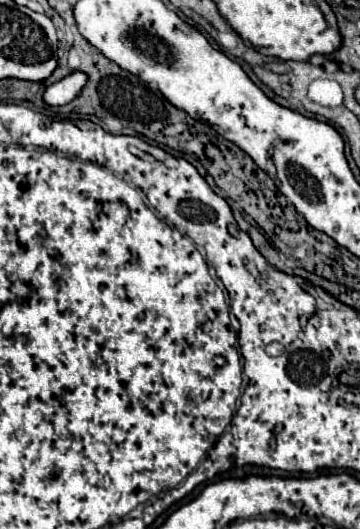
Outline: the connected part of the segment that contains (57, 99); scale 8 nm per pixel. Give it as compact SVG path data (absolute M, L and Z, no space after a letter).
M73 71L67 77L63 77L61 81L49 85L43 93L43 101L51 107L67 105L67 103L71 103L73 99L79 97L85 83L87 83L87 75L83 71Z

